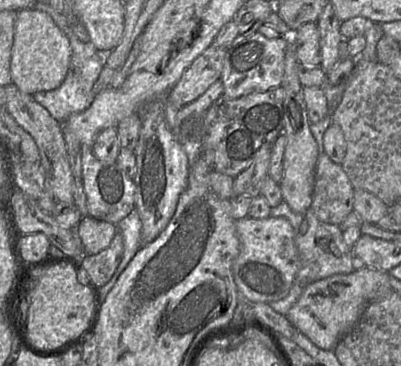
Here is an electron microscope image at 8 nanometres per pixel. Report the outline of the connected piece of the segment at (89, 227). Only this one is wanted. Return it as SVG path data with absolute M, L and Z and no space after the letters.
M83 216L77 226L86 255L94 255L109 246L116 231L117 225L91 216Z

